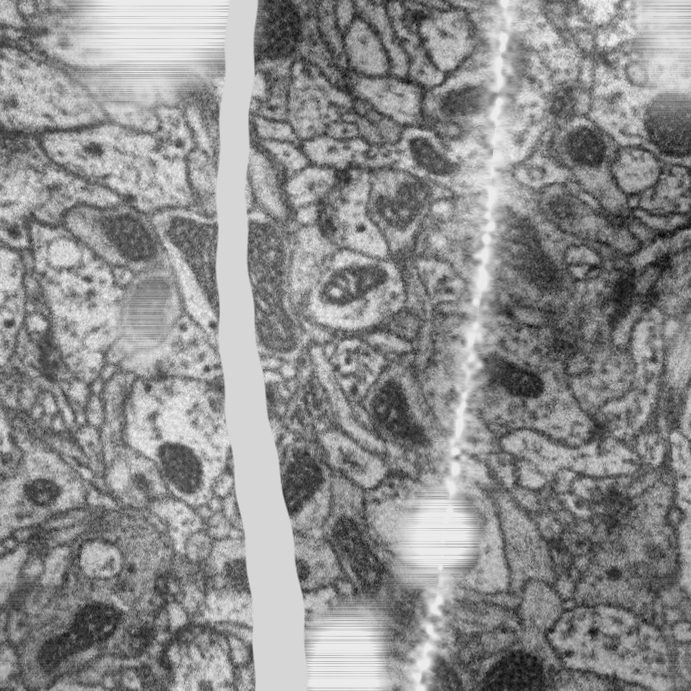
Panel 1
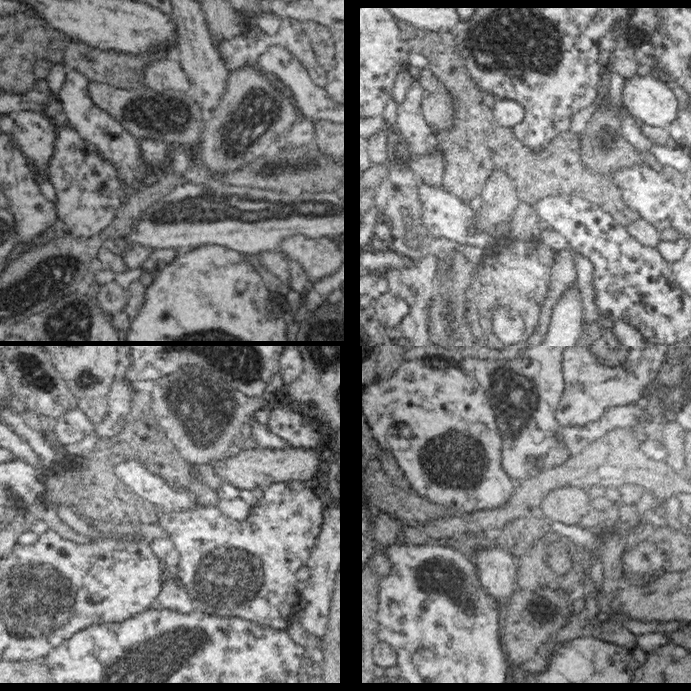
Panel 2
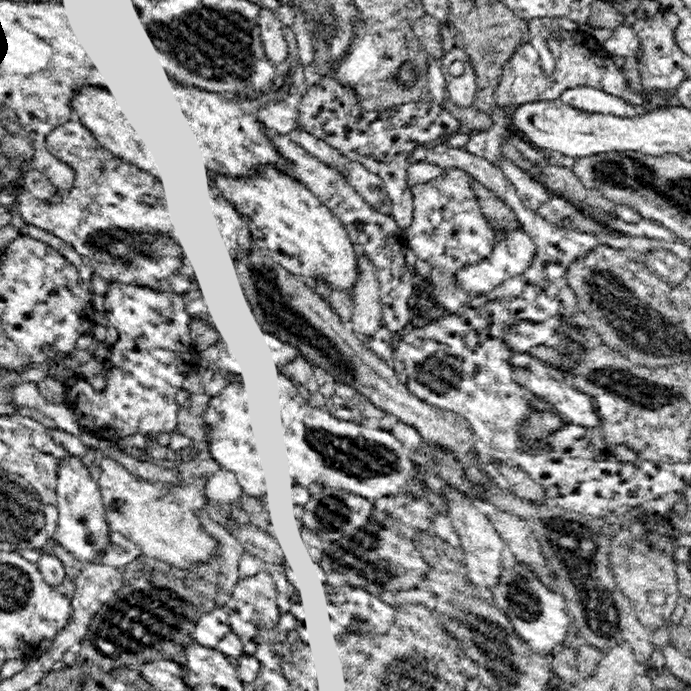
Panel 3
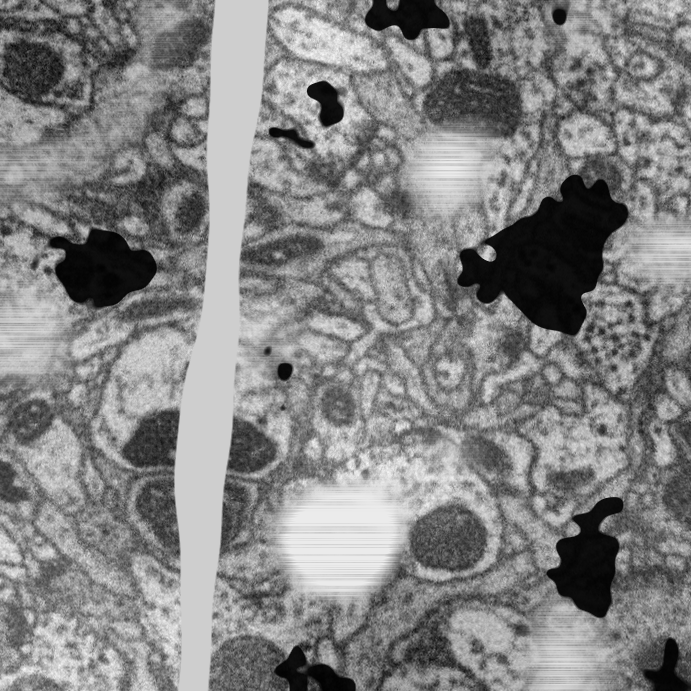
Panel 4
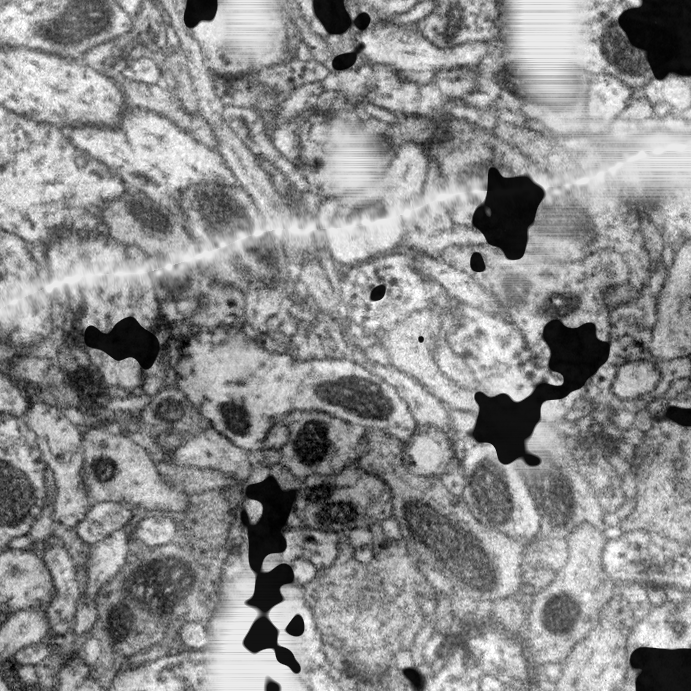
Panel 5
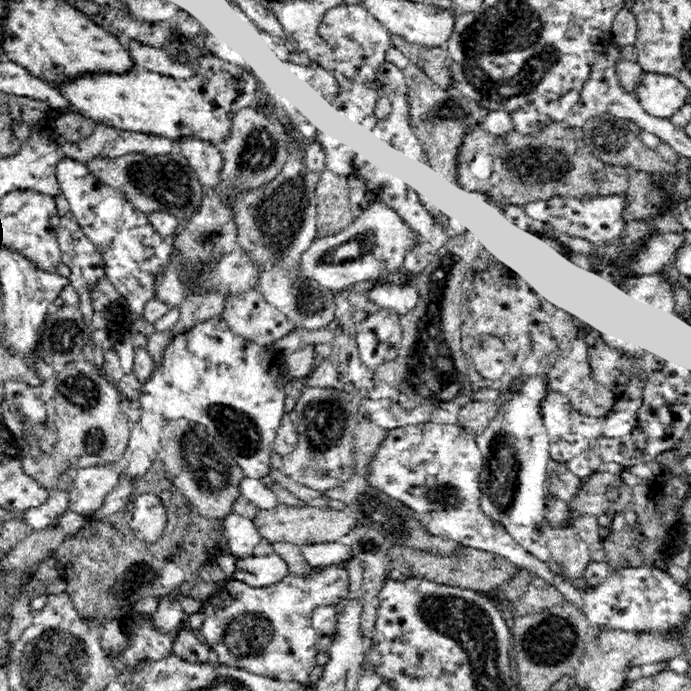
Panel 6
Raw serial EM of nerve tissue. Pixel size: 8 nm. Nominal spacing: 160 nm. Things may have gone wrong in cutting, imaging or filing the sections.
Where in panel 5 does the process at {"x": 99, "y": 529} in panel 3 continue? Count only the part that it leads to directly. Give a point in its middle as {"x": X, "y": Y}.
{"x": 61, "y": 443}

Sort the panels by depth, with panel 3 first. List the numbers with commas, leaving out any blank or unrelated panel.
3, 5, 1, 6, 2, 4

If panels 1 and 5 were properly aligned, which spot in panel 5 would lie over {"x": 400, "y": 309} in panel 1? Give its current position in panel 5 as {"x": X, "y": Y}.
{"x": 407, "y": 237}

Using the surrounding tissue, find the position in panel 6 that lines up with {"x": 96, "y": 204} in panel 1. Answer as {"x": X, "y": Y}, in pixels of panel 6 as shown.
{"x": 143, "y": 162}

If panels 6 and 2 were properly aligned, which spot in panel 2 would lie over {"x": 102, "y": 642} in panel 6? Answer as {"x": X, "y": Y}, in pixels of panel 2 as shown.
{"x": 81, "y": 579}

